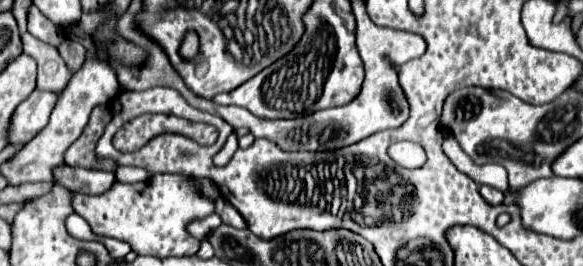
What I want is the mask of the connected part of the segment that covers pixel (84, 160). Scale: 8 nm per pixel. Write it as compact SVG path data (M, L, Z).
M107 106L95 108L93 118L85 126L85 132L65 152L65 162L69 166L99 168L99 170L109 170L109 172L115 170L115 164L111 160L97 160L95 156L95 144L101 138L107 122L109 122L109 108Z

